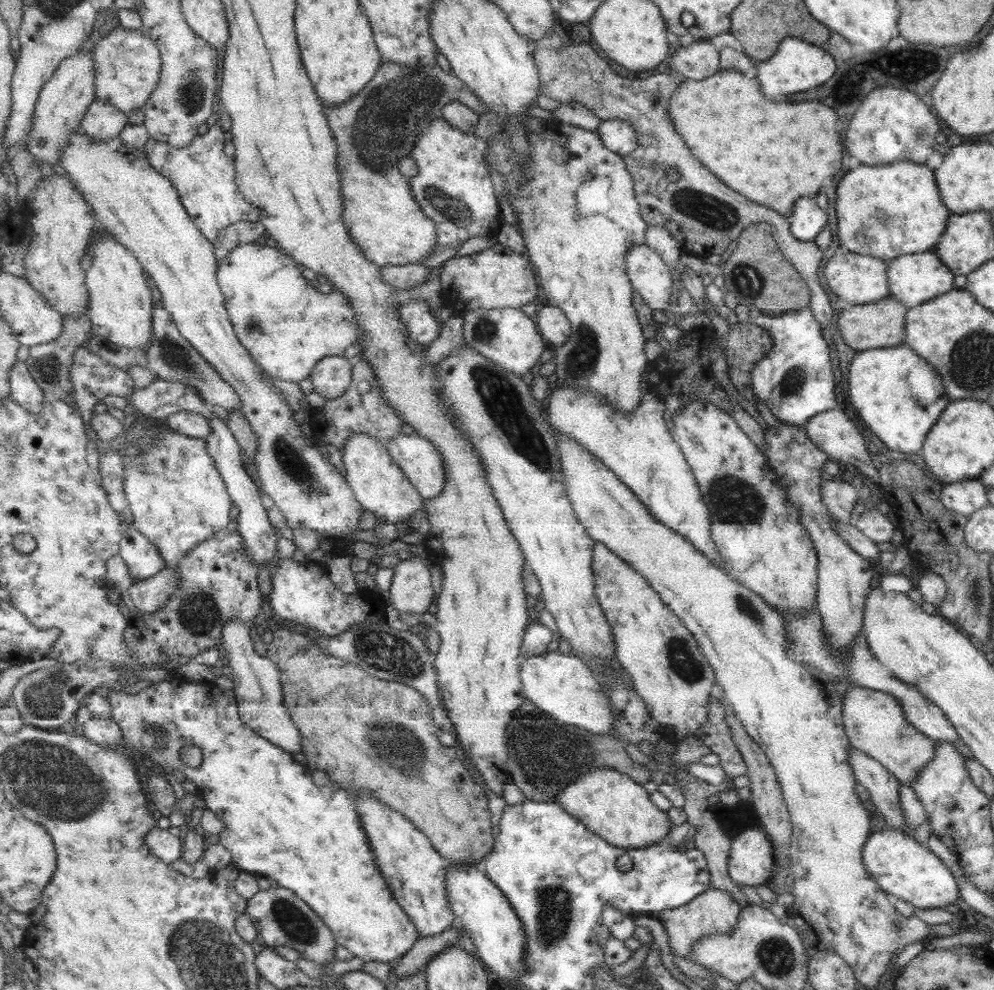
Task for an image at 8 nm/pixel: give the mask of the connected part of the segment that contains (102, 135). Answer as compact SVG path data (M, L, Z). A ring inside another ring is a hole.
M96 100L88 110L81 128L84 135L96 141L112 141L121 137L130 124L130 114L124 113L110 102Z

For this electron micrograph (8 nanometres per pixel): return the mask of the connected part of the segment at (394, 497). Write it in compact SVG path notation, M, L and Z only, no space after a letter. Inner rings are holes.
M366 433L352 435L344 451L344 462L347 464L347 479L354 489L357 499L365 506L365 510L375 512L384 524L398 524L406 521L412 514L426 508L427 500L423 498L419 488L410 480L407 472L394 460L390 449L376 437Z

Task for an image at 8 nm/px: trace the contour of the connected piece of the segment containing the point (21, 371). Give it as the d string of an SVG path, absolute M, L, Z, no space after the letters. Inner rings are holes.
M18 361L13 366L11 386L11 397L14 400L18 400L29 412L43 412L48 396L36 381L27 361Z

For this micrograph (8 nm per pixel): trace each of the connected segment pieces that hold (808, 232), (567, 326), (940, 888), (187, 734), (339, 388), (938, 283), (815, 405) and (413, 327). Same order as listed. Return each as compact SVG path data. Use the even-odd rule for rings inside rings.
M798 198L792 214L787 217L791 234L801 242L814 241L828 224L826 210L810 198Z
M546 304L540 309L539 330L548 340L551 346L562 347L570 342L574 329L568 315L562 308Z
M894 827L871 833L864 843L862 860L873 879L892 900L904 900L918 908L946 908L955 904L959 884L951 870L927 846Z
M176 670L171 673L165 681L160 683L152 683L148 688L140 691L137 694L129 694L121 691L112 690L108 696L113 704L114 720L124 729L125 738L128 739L130 746L134 750L147 754L154 763L162 765L165 769L173 771L176 768L182 770L188 780L195 782L197 786L204 791L206 799L206 808L212 810L218 815L220 820L226 824L227 830L221 833L220 842L232 851L232 860L234 866L243 871L254 873L259 877L268 877L272 886L286 887L292 889L302 900L308 901L311 907L326 921L326 924L335 932L336 940L339 941L339 946L345 946L354 952L355 956L368 962L393 962L402 959L404 955L415 947L419 942L419 928L416 926L412 917L407 913L407 909L399 903L395 897L395 892L388 886L388 881L379 868L376 860L371 837L368 836L367 829L364 828L363 818L360 814L356 798L347 790L340 788L337 784L327 786L318 786L312 778L312 770L307 764L298 763L294 754L289 750L282 748L275 741L268 740L263 734L252 729L246 721L243 720L239 709L239 697L235 689L222 690L214 681L204 681L201 683L189 682L183 675L180 675ZM156 727L164 729L167 734L167 744L163 751L159 747L159 736L155 733ZM185 746L199 746L204 751L204 762L198 768L190 766L183 761L183 748Z
M343 356L326 357L315 368L314 381L317 394L325 400L344 396L355 383L355 365Z
M936 252L900 255L888 261L887 277L889 294L904 306L914 307L954 288L955 274L938 258Z
M749 307L749 321L767 330L773 344L771 351L752 370L752 386L759 402L766 404L779 420L798 425L806 424L814 415L838 407L830 350L826 344L828 336L808 307L780 316L770 316L759 308Z
M413 300L399 310L399 318L407 321L409 334L416 342L421 342L422 344L432 343L440 336L440 328L444 326L444 323L440 325L440 320L434 316L432 309L433 306L427 300Z

